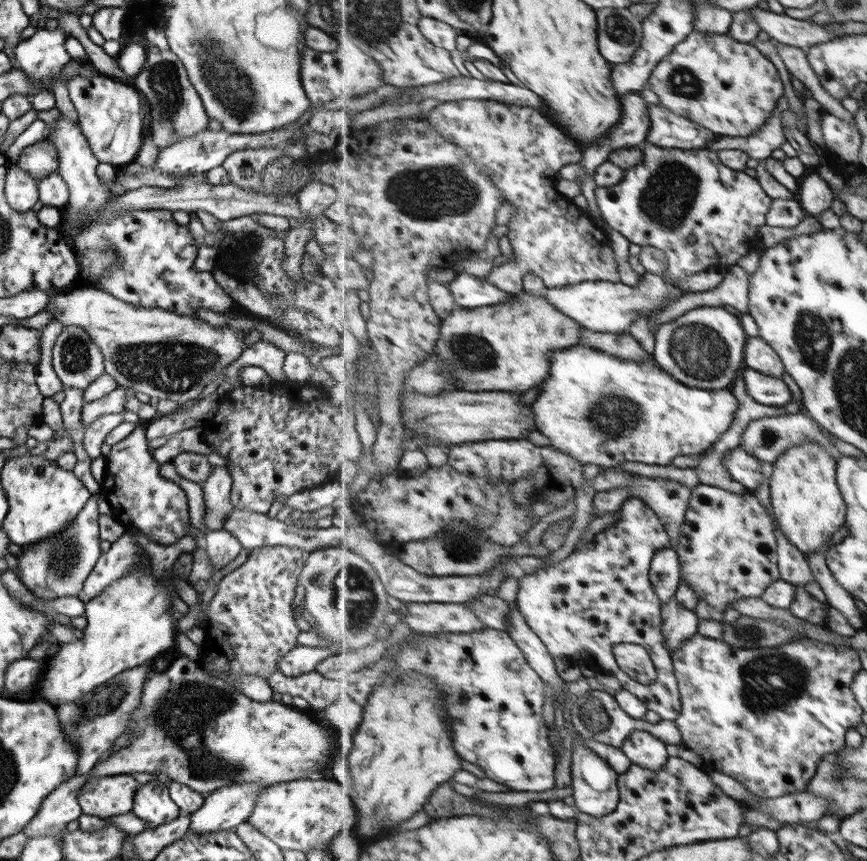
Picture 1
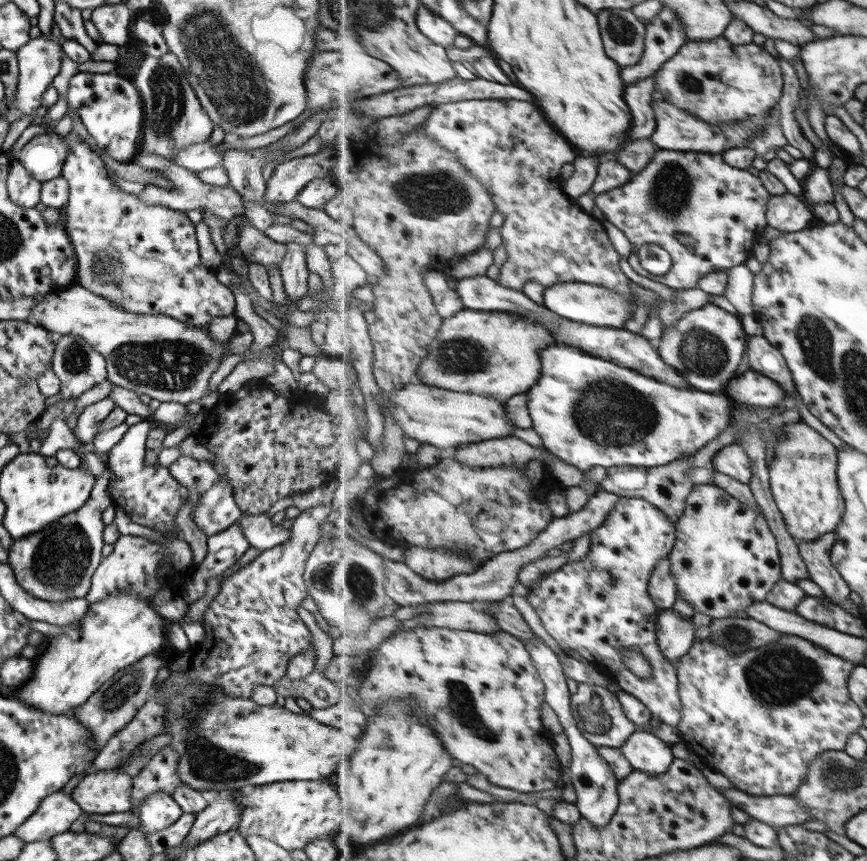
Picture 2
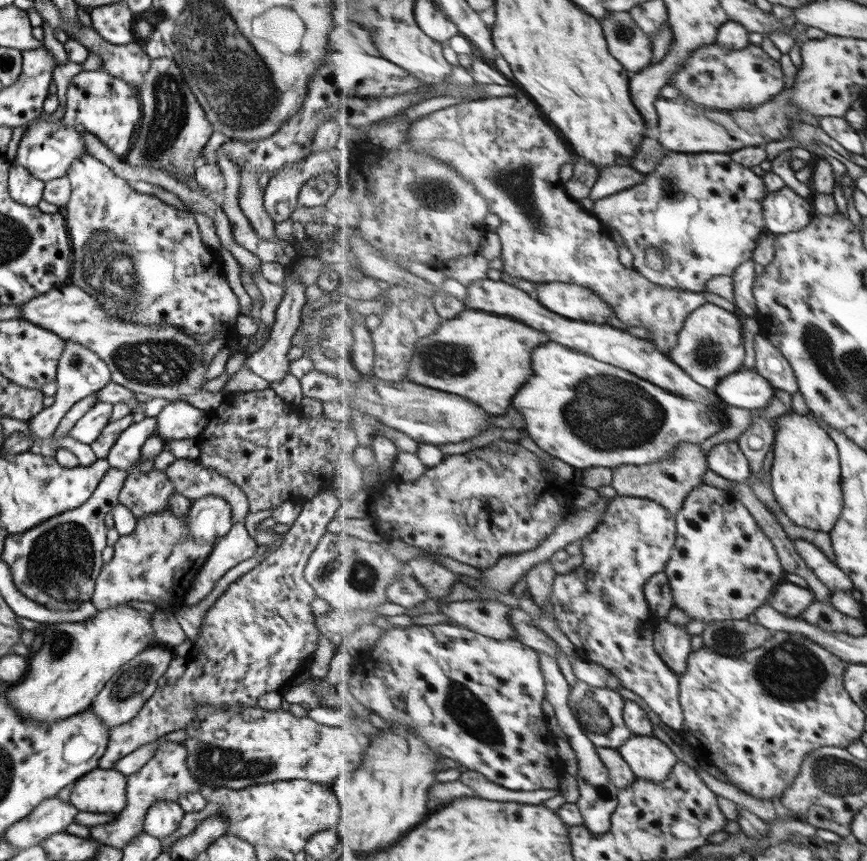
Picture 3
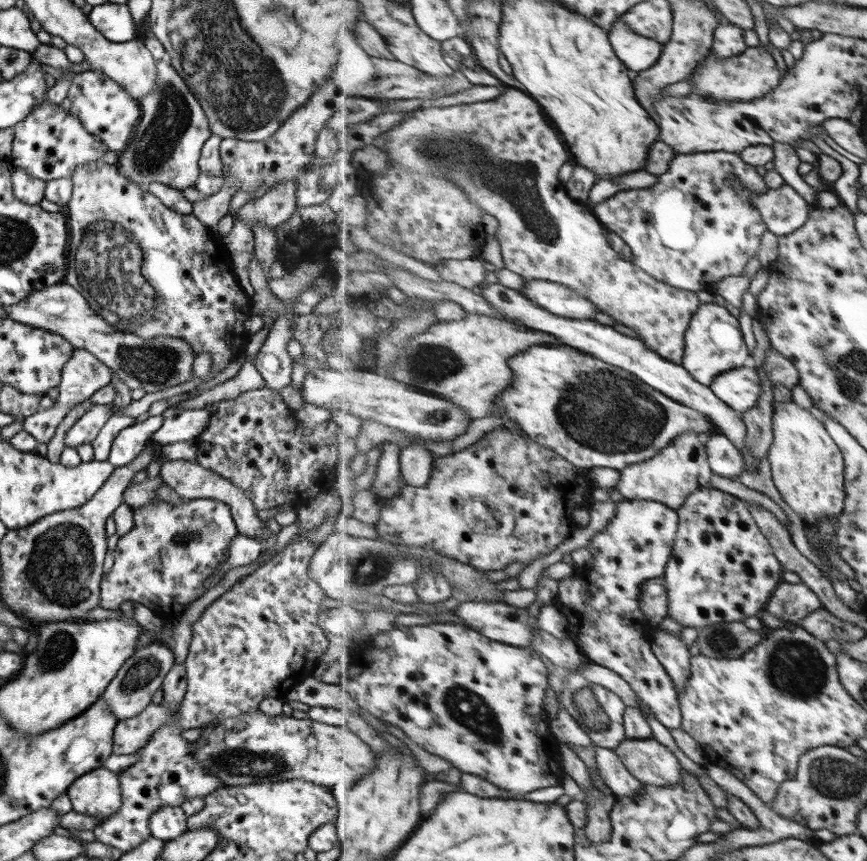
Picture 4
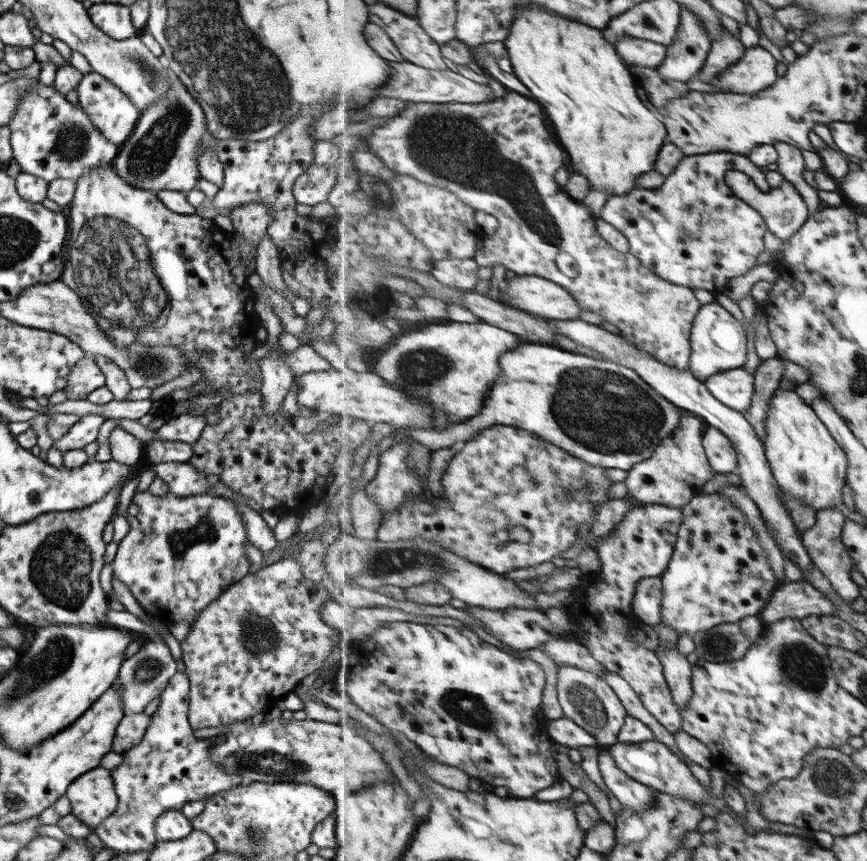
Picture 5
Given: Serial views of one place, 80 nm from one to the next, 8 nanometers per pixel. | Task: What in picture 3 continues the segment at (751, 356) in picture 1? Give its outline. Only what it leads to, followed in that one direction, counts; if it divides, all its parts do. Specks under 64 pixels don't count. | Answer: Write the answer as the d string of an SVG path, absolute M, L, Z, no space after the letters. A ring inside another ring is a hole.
M762 333L755 335L755 369L775 389L795 394L800 390L798 378L789 359Z

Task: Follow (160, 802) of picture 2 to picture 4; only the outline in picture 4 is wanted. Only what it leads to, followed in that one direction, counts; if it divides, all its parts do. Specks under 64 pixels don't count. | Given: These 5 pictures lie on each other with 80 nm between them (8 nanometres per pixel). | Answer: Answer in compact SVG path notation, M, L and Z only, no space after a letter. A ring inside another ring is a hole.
M165 806L149 817L148 825L151 837L162 842L173 840L186 831L186 814L180 806Z

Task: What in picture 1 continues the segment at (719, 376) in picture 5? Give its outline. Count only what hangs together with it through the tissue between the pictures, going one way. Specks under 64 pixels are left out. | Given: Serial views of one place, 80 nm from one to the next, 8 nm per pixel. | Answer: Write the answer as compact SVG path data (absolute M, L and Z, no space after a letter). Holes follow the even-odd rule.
M746 368L742 372L747 392L759 404L770 407L785 406L791 402L791 390L781 378L767 376L762 372Z

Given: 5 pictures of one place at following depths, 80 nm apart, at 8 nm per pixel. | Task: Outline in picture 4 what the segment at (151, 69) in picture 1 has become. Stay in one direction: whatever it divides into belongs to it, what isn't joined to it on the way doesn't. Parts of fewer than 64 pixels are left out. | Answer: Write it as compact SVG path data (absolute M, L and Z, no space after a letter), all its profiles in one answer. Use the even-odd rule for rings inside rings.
M155 62L155 87L138 104L138 124L115 163L119 174L139 188L153 182L179 191L194 187L200 150L212 133L197 100L189 94L171 64Z

